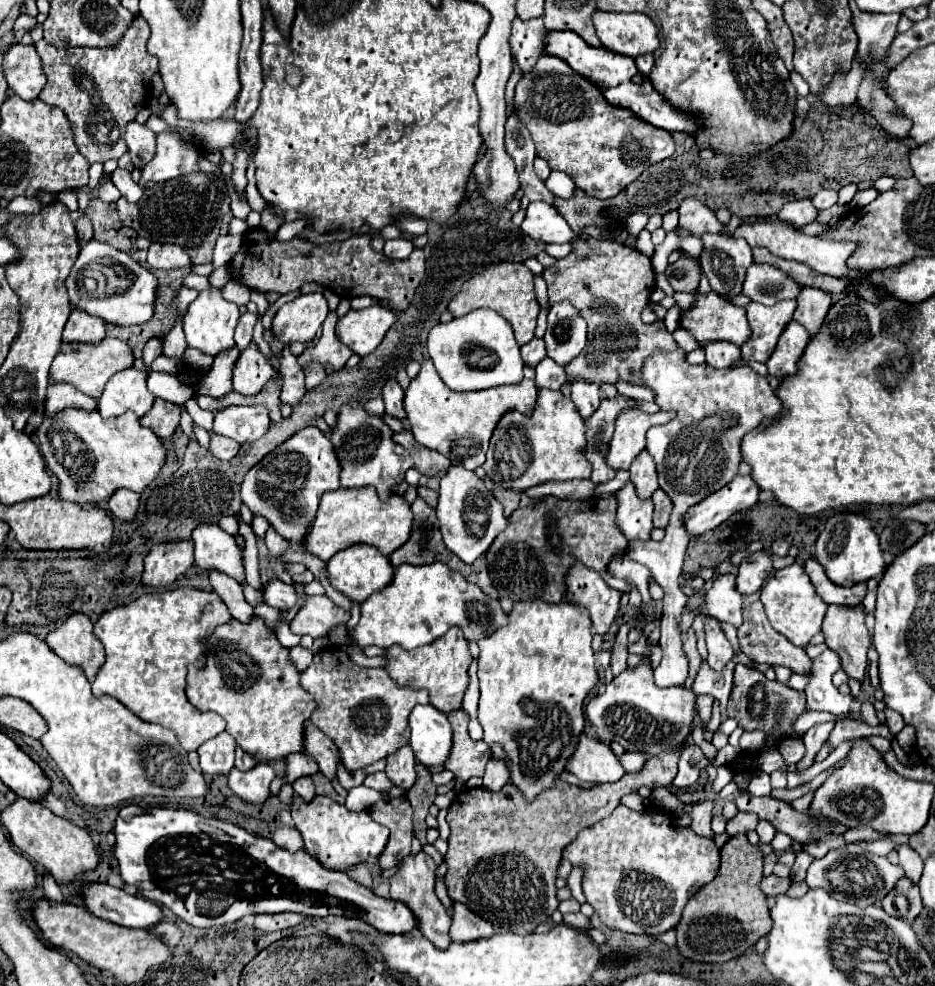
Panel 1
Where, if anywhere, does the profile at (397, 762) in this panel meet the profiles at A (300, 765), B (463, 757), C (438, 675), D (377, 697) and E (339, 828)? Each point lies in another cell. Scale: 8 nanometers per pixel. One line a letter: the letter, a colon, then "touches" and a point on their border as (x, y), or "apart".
A: apart
B: apart
C: apart
D: touches (396, 750)
E: apart

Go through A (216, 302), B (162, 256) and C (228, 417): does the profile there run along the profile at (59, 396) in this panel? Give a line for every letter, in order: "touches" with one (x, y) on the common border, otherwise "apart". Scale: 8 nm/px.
A: apart
B: apart
C: apart

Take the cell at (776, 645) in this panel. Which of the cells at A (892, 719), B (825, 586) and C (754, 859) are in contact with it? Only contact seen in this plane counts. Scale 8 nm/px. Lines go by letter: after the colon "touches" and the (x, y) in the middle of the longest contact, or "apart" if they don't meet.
A: apart
B: apart
C: apart

